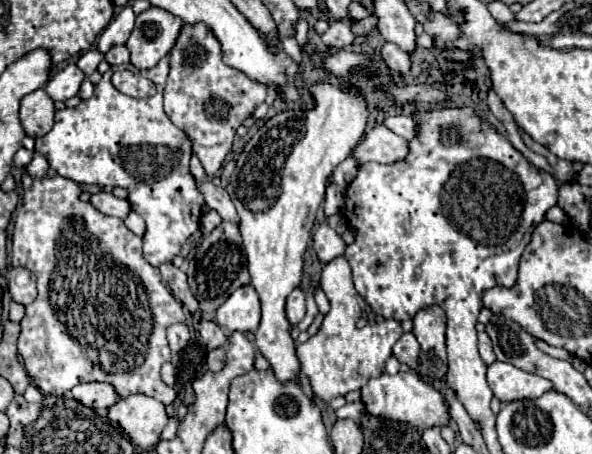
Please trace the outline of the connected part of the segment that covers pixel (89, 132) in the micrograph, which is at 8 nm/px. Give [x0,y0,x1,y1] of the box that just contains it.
[36,57,204,267]

